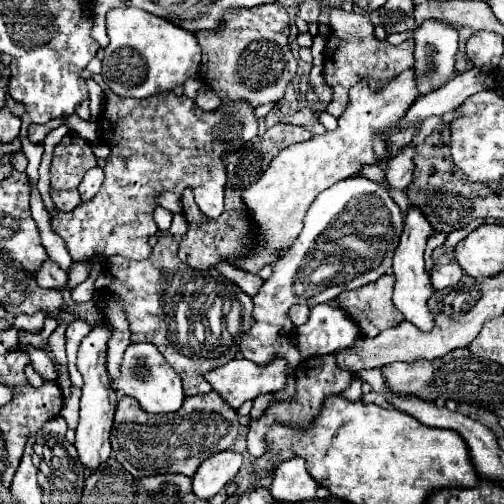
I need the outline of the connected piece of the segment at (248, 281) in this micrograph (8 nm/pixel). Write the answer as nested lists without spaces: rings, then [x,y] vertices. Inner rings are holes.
[[[220,264],[216,270],[218,270],[222,276],[226,276],[228,280],[232,280],[234,284],[238,284],[248,296],[254,296],[256,290],[260,290],[262,284],[264,284],[264,280],[262,280],[260,276],[254,276],[254,274],[246,272],[246,270],[242,270],[242,268],[232,266],[232,264]]]

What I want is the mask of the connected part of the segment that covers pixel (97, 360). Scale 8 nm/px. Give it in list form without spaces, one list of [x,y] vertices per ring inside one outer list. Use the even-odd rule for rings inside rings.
[[[106,318],[98,320],[98,324],[90,330],[90,334],[82,340],[78,348],[78,370],[84,378],[84,388],[82,388],[82,398],[80,398],[80,424],[76,428],[76,448],[80,462],[94,470],[98,468],[104,460],[110,458],[110,430],[114,424],[114,414],[116,414],[116,404],[118,396],[114,388],[110,386],[110,376],[106,372],[106,356],[108,356],[108,340],[112,336],[112,326]]]

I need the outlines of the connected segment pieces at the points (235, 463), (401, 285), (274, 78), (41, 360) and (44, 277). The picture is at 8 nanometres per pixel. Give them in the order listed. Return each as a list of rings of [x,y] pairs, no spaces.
[[[224,450],[214,456],[210,456],[196,474],[192,476],[192,490],[202,500],[210,500],[220,490],[228,486],[228,482],[238,474],[242,466],[242,454],[234,450]]]
[[[416,206],[408,208],[408,214],[404,218],[404,232],[400,236],[400,244],[394,254],[394,276],[396,276],[396,286],[394,286],[394,306],[404,314],[404,318],[412,324],[416,324],[420,330],[430,330],[432,328],[432,314],[428,310],[428,298],[432,296],[434,288],[430,284],[430,276],[424,266],[424,250],[428,238],[434,234],[428,218],[418,210]]]
[[[280,2],[258,6],[256,10],[240,10],[240,14],[228,14],[228,22],[224,22],[224,30],[220,30],[220,34],[196,36],[202,46],[198,76],[220,96],[220,106],[236,102],[244,102],[252,108],[276,104],[284,98],[286,86],[298,70],[298,62],[288,46],[288,36],[290,18],[288,10]]]
[[[18,346],[18,348],[26,348],[30,352],[30,360],[32,360],[32,366],[34,370],[44,378],[44,380],[54,380],[56,382],[56,368],[54,364],[50,362],[50,356],[44,352],[44,350],[38,350],[38,348],[32,348],[32,346]]]
[[[48,258],[48,262],[40,268],[40,274],[36,274],[38,286],[42,288],[54,288],[54,290],[66,290],[66,282],[68,282],[68,274],[64,274],[64,270],[58,268],[58,264],[54,260]]]

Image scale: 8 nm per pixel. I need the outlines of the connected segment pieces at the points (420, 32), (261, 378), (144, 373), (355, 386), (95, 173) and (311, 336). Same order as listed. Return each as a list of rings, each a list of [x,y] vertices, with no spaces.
[[[424,20],[414,32],[412,32],[414,40],[416,40],[416,48],[414,48],[414,80],[418,86],[420,96],[422,94],[430,94],[438,88],[442,88],[444,84],[448,84],[454,76],[456,76],[456,52],[458,52],[458,28],[450,22],[444,20]]]
[[[238,356],[232,362],[216,368],[216,370],[210,370],[208,372],[208,382],[212,384],[212,388],[216,392],[222,394],[222,398],[226,402],[230,402],[232,408],[238,410],[246,400],[254,400],[260,394],[270,394],[270,392],[284,390],[286,388],[286,368],[288,368],[288,360],[282,358],[282,356],[270,360],[264,366],[260,366],[256,362],[250,362],[250,360],[242,358],[242,356]]]
[[[130,344],[124,362],[122,362],[122,376],[116,382],[116,390],[124,392],[126,396],[132,396],[140,402],[144,410],[150,414],[168,414],[176,412],[182,402],[184,402],[184,392],[182,392],[182,382],[178,374],[168,366],[164,356],[156,350],[152,344]]]
[[[354,376],[354,380],[352,380],[350,388],[348,388],[348,390],[344,390],[344,392],[342,392],[342,396],[344,396],[346,400],[350,400],[350,402],[360,400],[360,398],[362,398],[362,382],[360,382],[360,378],[356,378],[356,376]]]
[[[94,166],[92,170],[88,170],[88,172],[84,174],[84,180],[82,180],[80,186],[78,186],[78,192],[80,192],[82,200],[92,198],[92,196],[98,192],[102,180],[104,180],[104,170],[102,170],[100,166]]]
[[[318,304],[310,310],[306,324],[296,326],[294,344],[302,358],[334,354],[352,348],[360,338],[358,324],[340,308]]]

